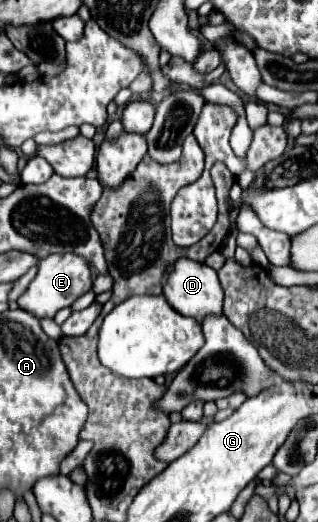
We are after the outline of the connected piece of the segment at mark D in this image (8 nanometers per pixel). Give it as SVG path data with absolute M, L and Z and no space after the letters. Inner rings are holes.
M178 259L174 263L174 267L168 271L166 279L164 279L164 297L168 299L168 303L182 315L186 317L194 317L200 325L204 323L206 317L210 315L222 315L222 303L224 303L224 293L222 287L218 283L216 271L210 269L204 263L196 263L192 259Z

